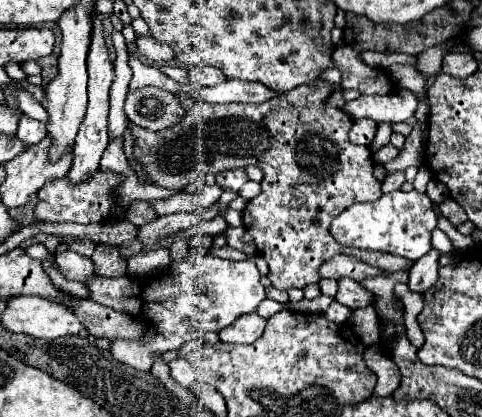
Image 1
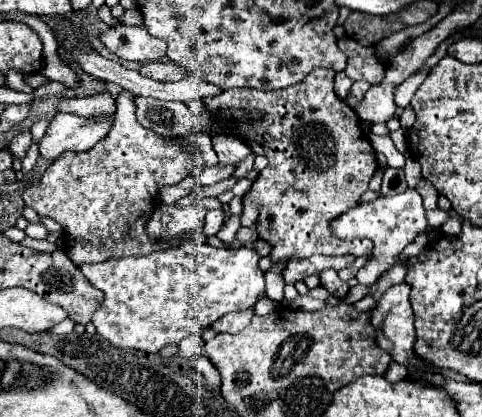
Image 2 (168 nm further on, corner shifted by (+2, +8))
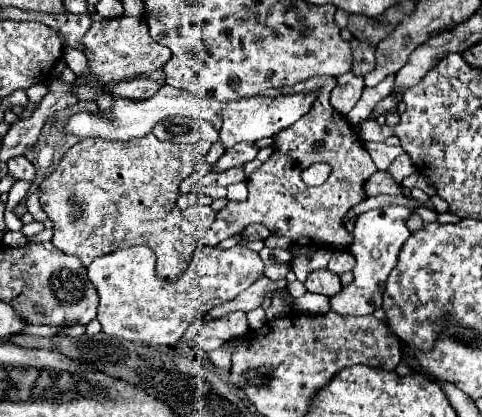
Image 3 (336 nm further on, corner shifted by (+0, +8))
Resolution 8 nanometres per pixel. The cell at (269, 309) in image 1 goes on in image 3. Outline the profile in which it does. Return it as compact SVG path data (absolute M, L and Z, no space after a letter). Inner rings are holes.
M255 308L255 310L247 312L247 320L249 320L249 328L251 330L259 330L265 324L265 310L263 308Z

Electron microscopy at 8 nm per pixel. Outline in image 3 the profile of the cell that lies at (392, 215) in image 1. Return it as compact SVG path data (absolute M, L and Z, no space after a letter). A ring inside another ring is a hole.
M385 206L377 210L369 210L361 214L353 228L353 244L349 246L351 256L355 258L353 266L353 282L345 284L339 294L329 298L331 310L339 316L367 316L381 308L383 304L383 292L385 292L385 280L389 272L395 268L399 260L401 246L409 238L409 230L405 226L405 220L411 216L409 208L403 206Z

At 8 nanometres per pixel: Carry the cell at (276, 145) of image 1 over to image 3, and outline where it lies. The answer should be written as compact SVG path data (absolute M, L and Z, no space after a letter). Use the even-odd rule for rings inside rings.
M315 76L311 80L305 80L303 84L295 84L295 88L277 88L271 92L261 92L261 96L279 96L279 94L299 94L299 92L311 92L319 90L319 96L313 104L313 108L301 116L291 128L281 130L275 136L277 152L271 154L267 162L253 174L247 176L246 185L248 197L245 202L227 202L225 208L221 208L215 216L215 222L205 232L205 236L199 240L201 244L217 246L229 236L241 234L249 224L259 222L267 226L273 234L283 234L291 238L297 246L317 246L317 248L349 248L353 236L345 230L341 224L341 218L361 200L365 200L363 186L365 180L377 170L369 152L357 144L353 138L353 128L341 116L333 110L329 104L329 94L335 86L335 78L327 76ZM315 162L327 162L333 166L333 172L329 180L317 188L305 186L301 180L301 172L315 164Z

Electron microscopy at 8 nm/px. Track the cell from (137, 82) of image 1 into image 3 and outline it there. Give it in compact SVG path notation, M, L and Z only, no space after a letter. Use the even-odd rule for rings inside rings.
M151 132L141 138L131 138L125 142L111 142L105 138L89 138L63 156L57 170L41 184L41 206L47 218L53 222L53 238L51 242L65 254L75 254L83 266L89 266L95 258L103 254L111 254L119 248L129 248L137 244L149 246L159 260L159 278L161 280L177 280L191 260L191 254L199 246L199 238L215 220L213 214L189 214L187 210L179 210L175 200L179 196L179 184L191 172L195 172L197 164L203 162L211 144L195 142L195 144L175 144L163 142L155 138Z

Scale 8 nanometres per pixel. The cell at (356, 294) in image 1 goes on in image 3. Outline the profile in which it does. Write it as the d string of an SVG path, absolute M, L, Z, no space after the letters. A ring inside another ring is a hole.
M321 268L321 270L313 270L313 272L307 276L305 288L307 288L309 292L315 292L315 294L333 296L335 292L339 292L341 280L339 280L337 274L329 272L327 268Z

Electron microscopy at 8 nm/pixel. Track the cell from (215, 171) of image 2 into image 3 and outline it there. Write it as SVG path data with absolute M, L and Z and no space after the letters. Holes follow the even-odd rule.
M243 142L243 144L237 144L235 148L227 150L219 162L213 166L213 172L221 172L221 170L227 170L227 168L233 168L233 166L243 166L245 162L253 160L257 156L259 148L255 142Z

